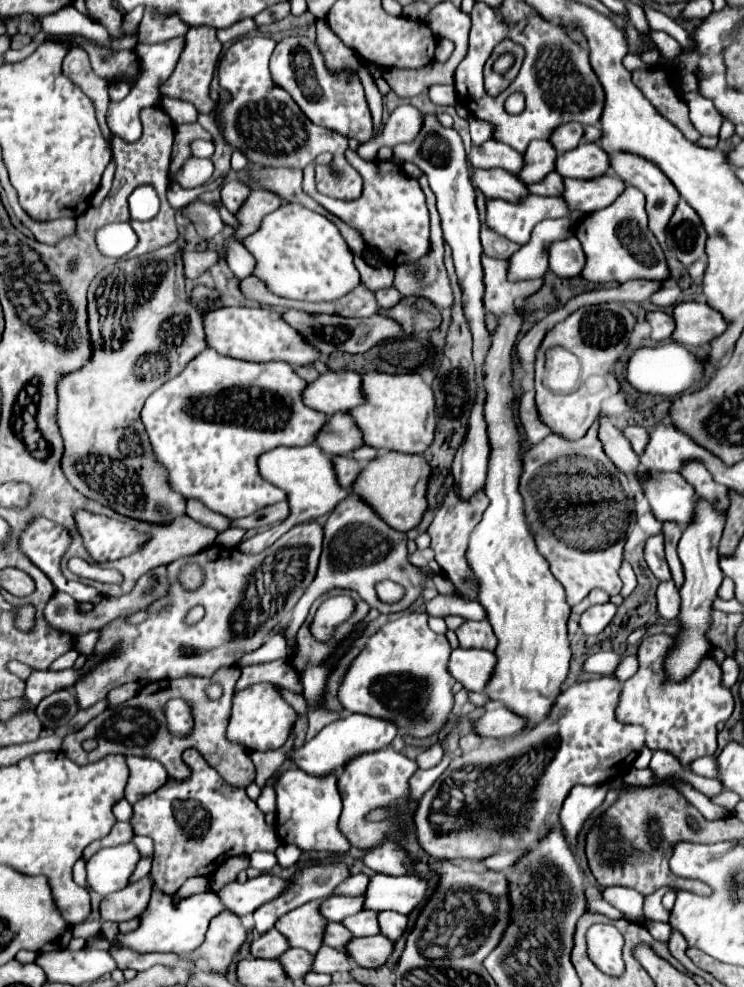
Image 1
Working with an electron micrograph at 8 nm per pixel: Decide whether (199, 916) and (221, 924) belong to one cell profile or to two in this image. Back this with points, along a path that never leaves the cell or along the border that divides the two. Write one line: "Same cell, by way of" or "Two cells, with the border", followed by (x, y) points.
Two cells, with the border (186, 956), (203, 945), (211, 918), (217, 916), (224, 909)

